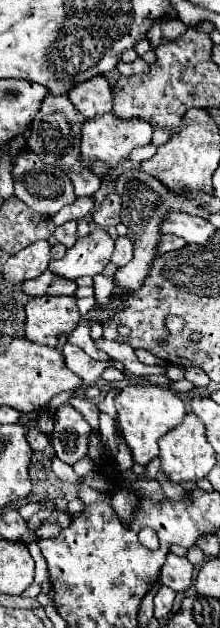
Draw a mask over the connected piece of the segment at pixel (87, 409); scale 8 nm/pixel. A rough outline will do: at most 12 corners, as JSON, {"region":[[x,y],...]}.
{"region":[[69,399],[73,407],[79,405],[79,411],[95,427],[99,409],[91,399]]}

